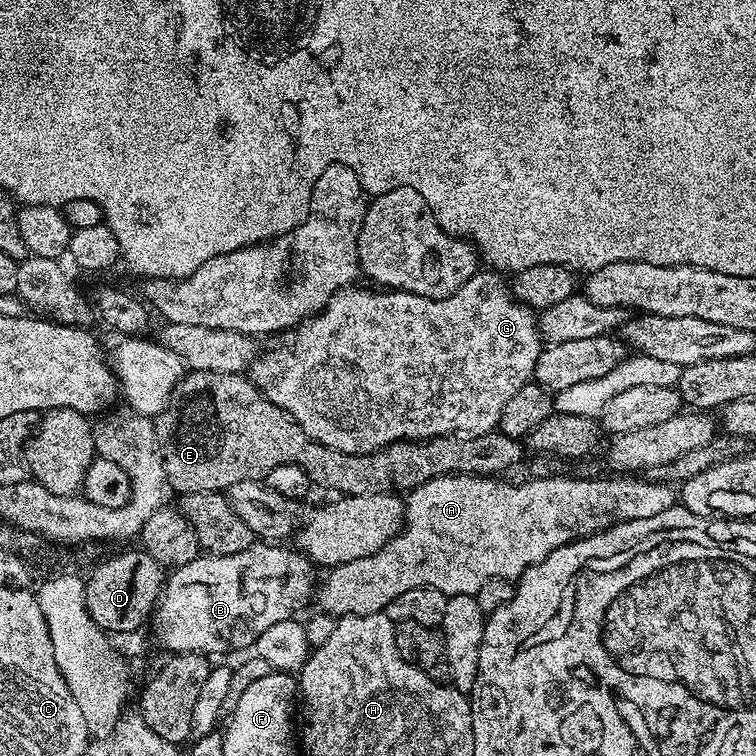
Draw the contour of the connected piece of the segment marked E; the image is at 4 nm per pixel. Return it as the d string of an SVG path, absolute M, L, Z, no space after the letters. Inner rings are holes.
M189 371L183 380L176 384L175 391L172 392L171 399L168 400L168 407L166 409L166 416L172 420L184 420L184 425L181 428L173 430L169 436L161 435L160 453L164 459L166 466L166 474L168 475L168 487L173 493L187 494L190 492L224 492L230 486L234 486L234 482L246 482L247 480L263 481L270 474L270 470L274 470L274 466L282 466L283 464L293 464L294 466L302 466L302 470L306 470L306 474L313 482L317 489L329 488L330 491L336 492L332 494L339 494L340 496L369 496L370 494L378 494L379 492L392 492L393 490L400 490L396 488L404 488L403 490L411 490L424 484L427 480L433 480L439 476L455 476L457 474L467 474L469 476L486 476L489 478L500 478L508 472L511 468L516 468L524 460L524 452L526 448L521 441L510 438L506 434L502 434L499 430L494 432L487 432L481 436L466 436L457 434L454 436L436 436L432 440L421 440L413 442L411 440L401 440L399 444L391 444L385 448L380 448L373 452L370 456L363 456L362 454L346 454L334 450L330 446L322 446L322 442L318 442L314 438L310 438L306 434L306 430L302 430L302 426L290 414L286 414L286 410L282 410L278 406L274 406L274 402L270 402L267 398L253 386L251 379L247 375L235 372L234 374L218 374L217 372L193 372Z

